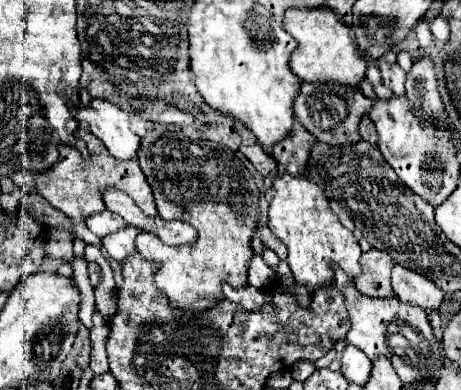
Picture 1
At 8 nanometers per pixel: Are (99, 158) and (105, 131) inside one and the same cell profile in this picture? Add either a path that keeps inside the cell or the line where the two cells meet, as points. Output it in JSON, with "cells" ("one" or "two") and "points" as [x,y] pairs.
{"cells":"two","points":[[85,127],[104,144],[104,147],[108,149],[108,153],[112,157],[122,161],[137,160]]}

